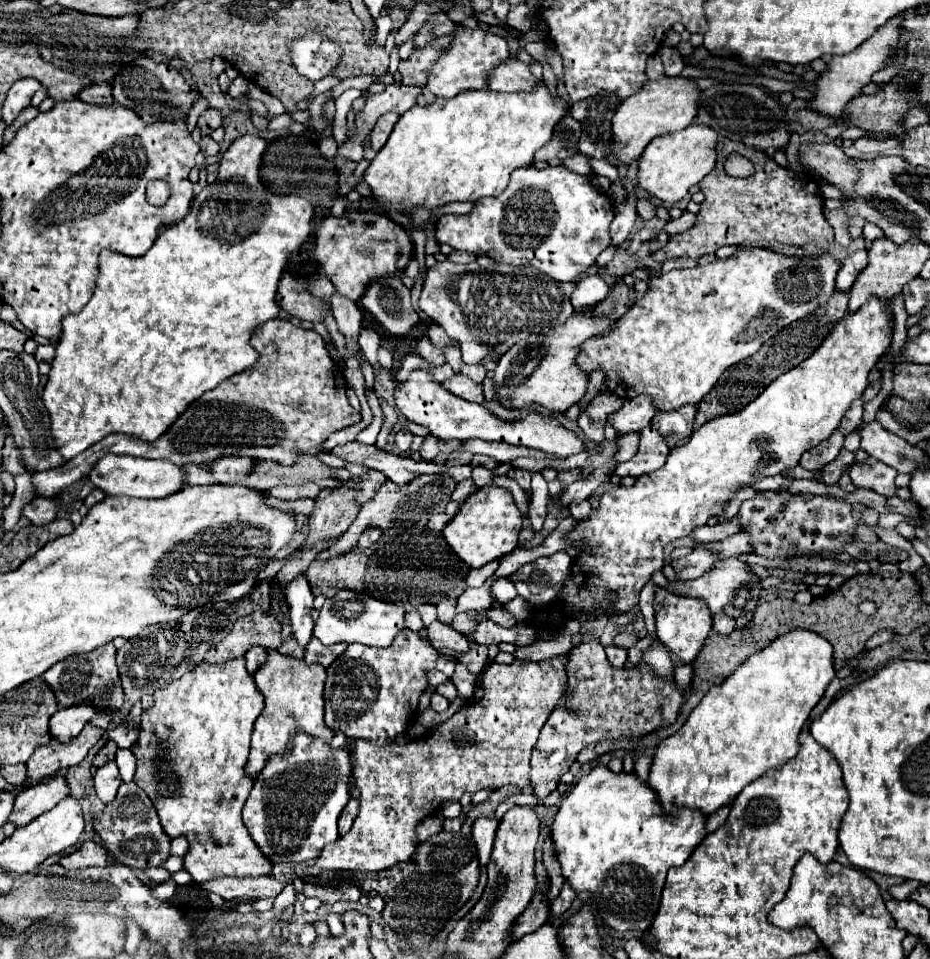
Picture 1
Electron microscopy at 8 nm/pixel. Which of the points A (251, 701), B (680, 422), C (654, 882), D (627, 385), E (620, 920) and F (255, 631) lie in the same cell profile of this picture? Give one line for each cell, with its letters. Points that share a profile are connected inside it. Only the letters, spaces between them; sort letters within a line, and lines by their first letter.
A
B
C E
D
F

